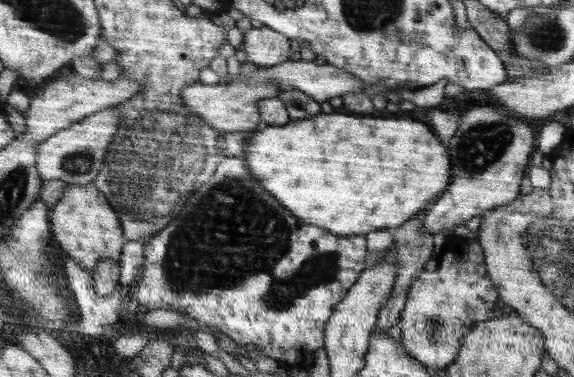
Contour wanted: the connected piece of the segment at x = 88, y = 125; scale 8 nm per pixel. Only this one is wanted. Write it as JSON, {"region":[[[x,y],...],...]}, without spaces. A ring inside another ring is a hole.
{"region":[[[116,108],[96,112],[40,143],[36,159],[39,176],[43,180],[64,181],[67,185],[95,183],[122,120]]]}

